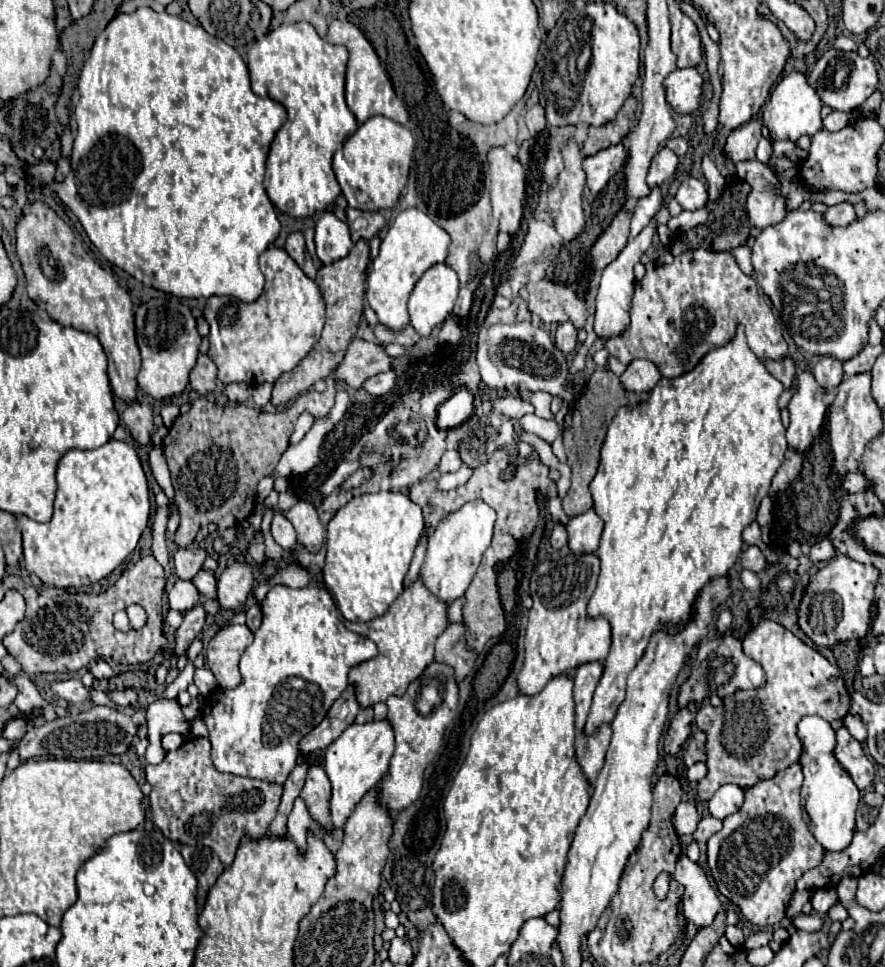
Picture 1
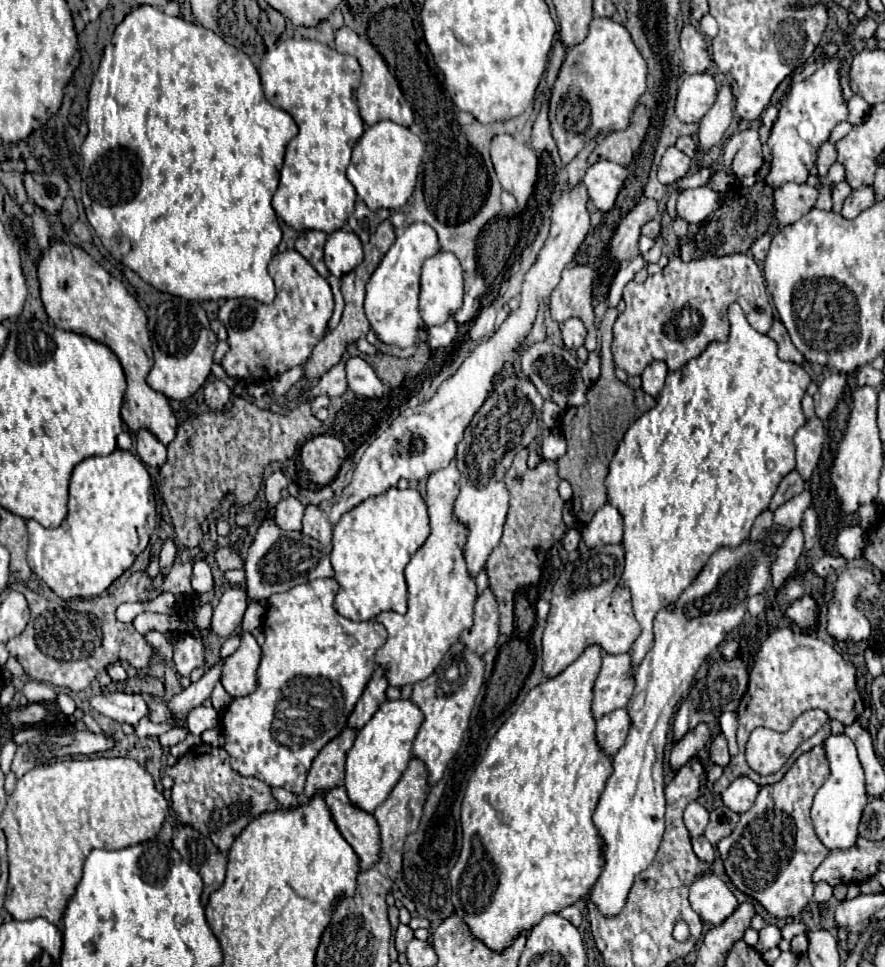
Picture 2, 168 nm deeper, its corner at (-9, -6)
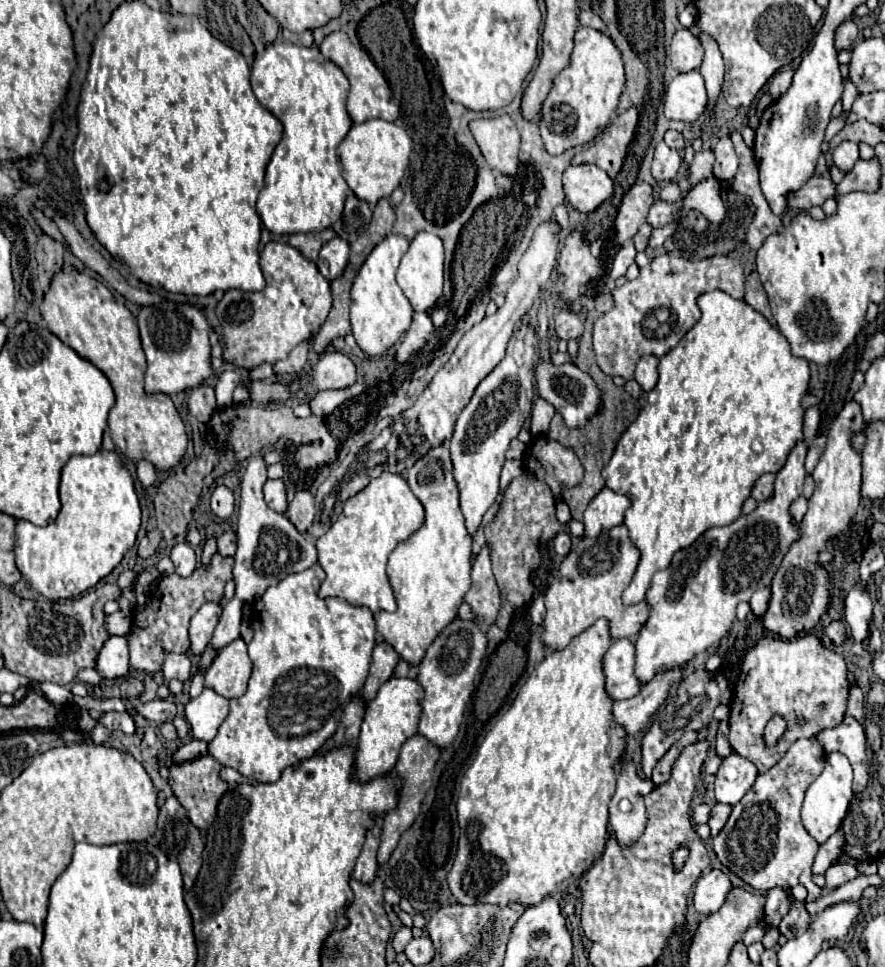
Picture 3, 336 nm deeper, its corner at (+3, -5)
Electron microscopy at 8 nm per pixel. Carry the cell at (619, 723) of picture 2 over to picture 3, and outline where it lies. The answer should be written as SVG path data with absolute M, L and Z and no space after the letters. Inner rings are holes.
M687 665L671 667L671 671L663 671L659 679L651 679L651 683L647 683L647 687L643 687L639 695L631 699L615 701L613 703L615 723L623 725L627 735L639 733L649 723L649 719L655 715L655 711L665 703L673 683L679 683L683 679L685 667Z

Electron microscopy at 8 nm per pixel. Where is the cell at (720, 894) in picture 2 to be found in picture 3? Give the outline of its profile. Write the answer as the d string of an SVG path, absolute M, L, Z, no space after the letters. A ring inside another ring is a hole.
M711 869L709 873L701 875L695 885L695 909L703 915L711 915L721 909L727 893L731 891L731 881L727 873L721 869Z

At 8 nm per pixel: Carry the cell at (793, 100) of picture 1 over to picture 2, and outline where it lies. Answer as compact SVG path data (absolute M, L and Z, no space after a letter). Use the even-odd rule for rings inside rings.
M831 58L821 70L811 74L809 78L791 84L789 92L781 98L779 118L771 128L771 136L767 140L773 162L767 174L767 184L777 188L783 182L797 182L803 184L809 176L809 170L815 166L815 154L819 146L829 138L831 130L847 118L847 106L841 94L839 82L839 62Z

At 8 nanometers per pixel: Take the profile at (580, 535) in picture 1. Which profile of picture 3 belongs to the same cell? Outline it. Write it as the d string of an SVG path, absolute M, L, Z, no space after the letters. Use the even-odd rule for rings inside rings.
M603 487L599 495L589 503L583 523L585 523L585 535L597 537L601 531L609 531L615 525L623 523L625 509L631 505L629 495L611 491L609 487Z

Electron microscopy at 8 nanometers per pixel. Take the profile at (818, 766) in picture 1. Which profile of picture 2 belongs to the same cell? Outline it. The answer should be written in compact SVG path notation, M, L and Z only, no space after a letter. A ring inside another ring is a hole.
M829 734L823 742L825 756L829 762L829 776L823 786L817 790L813 806L811 806L811 820L817 836L829 850L849 850L857 842L857 828L861 820L861 812L867 804L865 782L863 782L863 768L857 758L855 744L845 734Z

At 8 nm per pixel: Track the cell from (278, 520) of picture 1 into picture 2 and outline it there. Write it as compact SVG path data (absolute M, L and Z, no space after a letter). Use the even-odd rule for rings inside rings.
M295 498L281 500L277 504L275 524L279 524L279 528L283 528L287 532L299 532L301 530L303 512L305 512L305 506L299 500L295 500Z

